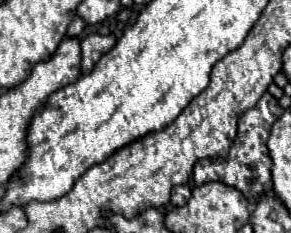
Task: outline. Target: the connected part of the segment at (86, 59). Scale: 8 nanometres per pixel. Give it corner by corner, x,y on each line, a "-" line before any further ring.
87,35
81,39
81,73
91,73
95,63
115,45
113,35

